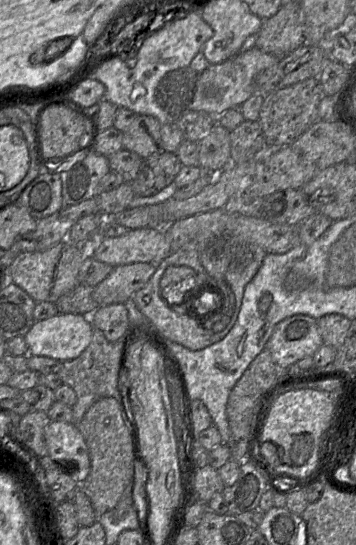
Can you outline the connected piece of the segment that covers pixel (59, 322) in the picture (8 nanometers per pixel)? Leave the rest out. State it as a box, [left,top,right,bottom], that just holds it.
[24,314,92,362]

